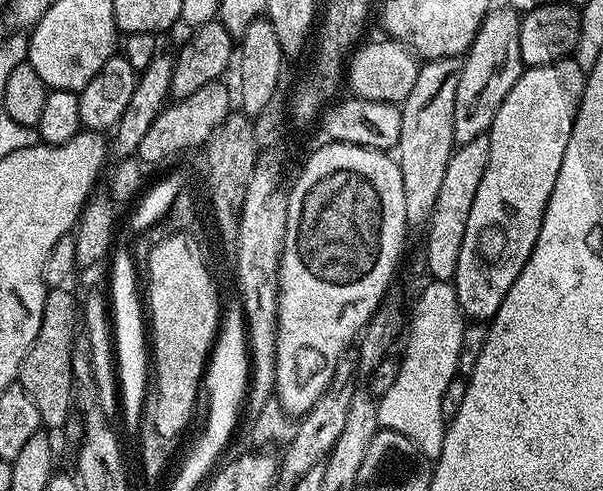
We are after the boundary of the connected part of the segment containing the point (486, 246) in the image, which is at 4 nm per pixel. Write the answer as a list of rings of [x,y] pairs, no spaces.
[[[573,59],[524,68],[493,119],[486,134],[489,163],[485,167],[485,175],[481,175],[481,184],[477,186],[477,196],[473,198],[473,208],[469,211],[469,223],[465,223],[465,239],[461,239],[463,253],[457,255],[457,271],[453,278],[463,316],[472,322],[487,323],[495,316],[501,307],[501,299],[509,295],[513,279],[521,275],[521,267],[525,267],[537,243],[545,207],[549,203],[549,195],[553,195],[553,183],[557,183],[557,171],[561,171],[565,147],[569,147],[569,135],[583,98],[584,84],[585,70]]]

